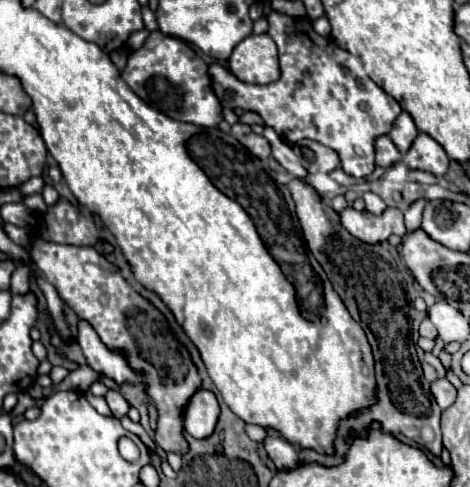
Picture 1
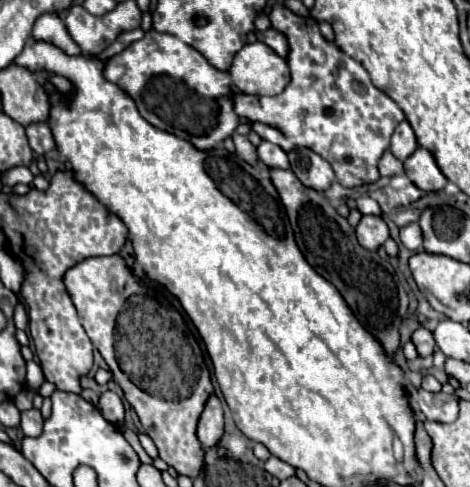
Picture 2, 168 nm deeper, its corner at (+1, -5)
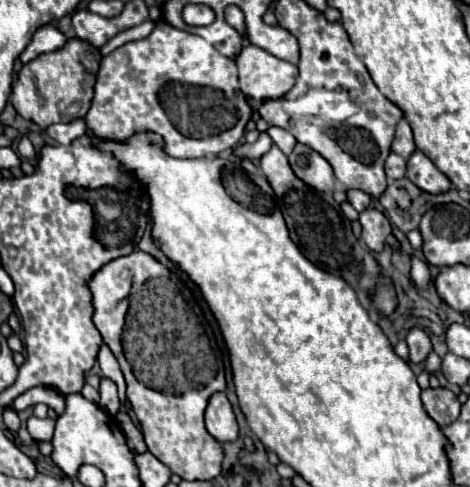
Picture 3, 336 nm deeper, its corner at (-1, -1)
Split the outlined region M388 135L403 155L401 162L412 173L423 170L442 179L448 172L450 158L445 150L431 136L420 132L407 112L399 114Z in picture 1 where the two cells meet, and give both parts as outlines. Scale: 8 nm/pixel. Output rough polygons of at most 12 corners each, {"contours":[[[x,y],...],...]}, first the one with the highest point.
{"contours":[[[401,112],[389,138],[405,155],[420,134],[413,118]],[[420,132],[402,157],[410,169],[442,179],[450,158]]]}

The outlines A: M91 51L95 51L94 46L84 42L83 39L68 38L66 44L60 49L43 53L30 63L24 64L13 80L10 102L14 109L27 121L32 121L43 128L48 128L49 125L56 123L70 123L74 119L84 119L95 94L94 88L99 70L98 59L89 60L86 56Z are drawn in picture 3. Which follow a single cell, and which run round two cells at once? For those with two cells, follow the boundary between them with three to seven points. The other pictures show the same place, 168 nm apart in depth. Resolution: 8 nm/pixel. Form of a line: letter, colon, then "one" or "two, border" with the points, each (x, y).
A: one

